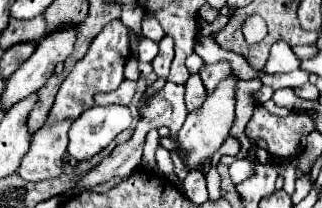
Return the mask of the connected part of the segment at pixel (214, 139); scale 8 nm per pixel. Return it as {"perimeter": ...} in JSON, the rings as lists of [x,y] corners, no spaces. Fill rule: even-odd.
{"perimeter":[[[231,73],[227,79],[223,79],[213,93],[209,93],[203,101],[203,105],[195,111],[191,111],[183,123],[183,127],[179,129],[179,143],[173,141],[171,137],[163,137],[161,139],[161,145],[169,151],[173,151],[177,145],[181,145],[187,155],[185,155],[185,167],[189,171],[197,169],[197,165],[205,163],[221,145],[223,141],[227,139],[229,135],[229,129],[233,125],[233,119],[235,119],[235,91],[237,91],[237,81],[239,77],[235,73]]]}

